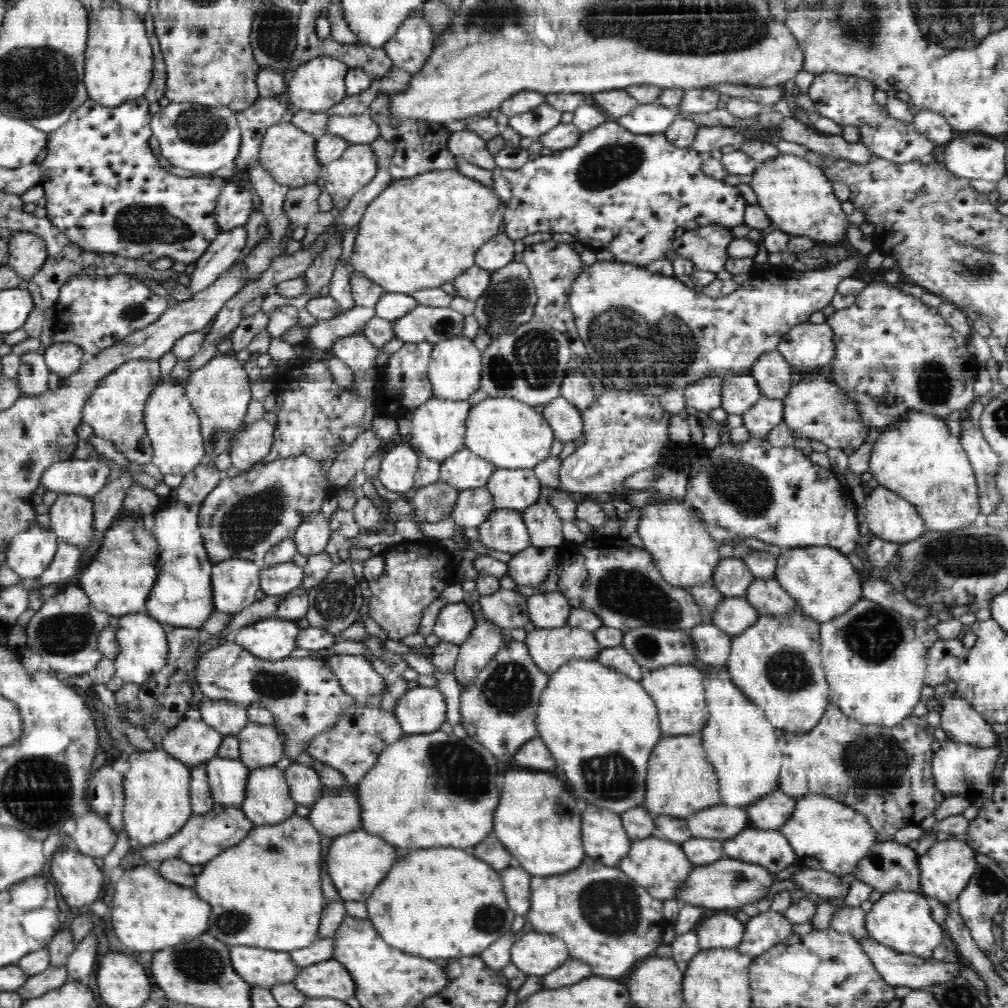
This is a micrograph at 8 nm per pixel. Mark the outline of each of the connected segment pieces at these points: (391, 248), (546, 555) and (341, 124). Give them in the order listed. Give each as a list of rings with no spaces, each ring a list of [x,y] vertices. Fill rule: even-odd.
[[[457,169],[432,170],[414,178],[393,179],[390,186],[366,206],[361,217],[350,256],[354,272],[374,281],[388,293],[413,295],[420,290],[452,283],[464,270],[475,265],[476,252],[498,234],[504,222],[499,211],[501,203],[493,189],[462,175]]]
[[[530,546],[519,553],[513,554],[512,558],[507,562],[507,574],[513,578],[517,585],[538,588],[548,578],[550,570],[558,566],[557,558],[557,547],[540,548]]]
[[[369,113],[352,116],[336,116],[328,114],[328,126],[324,132],[316,130],[312,137],[318,139],[322,135],[330,133],[341,136],[351,144],[369,144],[380,137],[378,124],[373,121]]]

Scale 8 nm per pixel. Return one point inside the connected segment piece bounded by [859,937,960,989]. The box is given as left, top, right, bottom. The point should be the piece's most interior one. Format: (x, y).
(898, 969)

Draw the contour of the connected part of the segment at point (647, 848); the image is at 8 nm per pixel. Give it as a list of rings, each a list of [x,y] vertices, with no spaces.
[[[652,836],[640,841],[632,841],[628,856],[620,860],[618,868],[632,878],[636,885],[642,886],[656,901],[660,901],[674,900],[676,892],[684,890],[694,866],[682,850],[680,843]]]

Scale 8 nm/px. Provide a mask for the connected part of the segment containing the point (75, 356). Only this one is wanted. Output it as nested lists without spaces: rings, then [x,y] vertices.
[[[52,343],[46,348],[43,357],[51,372],[65,379],[83,365],[84,350],[72,343]]]

